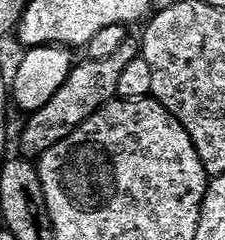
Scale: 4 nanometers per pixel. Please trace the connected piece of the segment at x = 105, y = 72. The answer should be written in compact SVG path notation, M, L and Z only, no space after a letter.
M127 38L123 42L121 49L111 58L102 60L91 60L88 58L74 63L71 74L63 86L59 86L59 91L55 93L55 98L43 106L43 110L32 113L25 124L25 129L21 132L21 152L20 155L25 158L40 158L51 146L63 142L78 128L87 118L91 118L99 111L103 105L108 104L110 100L117 96L119 90L119 77L123 74L123 66L127 62L138 59L139 44L136 39Z

